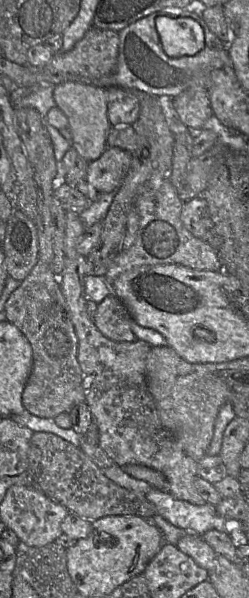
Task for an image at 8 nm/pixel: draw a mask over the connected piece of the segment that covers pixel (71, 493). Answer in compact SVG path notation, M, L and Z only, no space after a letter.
M33 433L26 473L33 485L48 498L64 506L70 513L87 520L118 515L140 516L152 520L157 515L155 506L146 499L145 494L115 484L79 447L53 433Z

